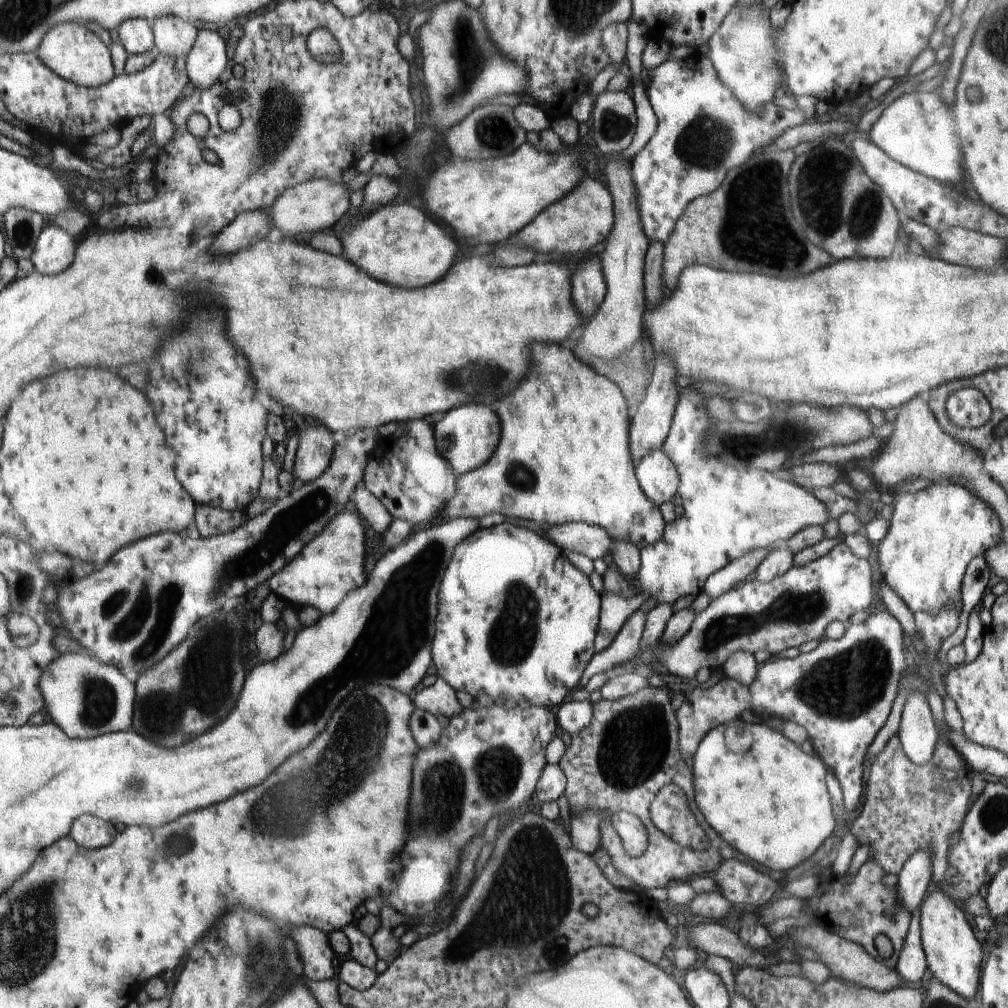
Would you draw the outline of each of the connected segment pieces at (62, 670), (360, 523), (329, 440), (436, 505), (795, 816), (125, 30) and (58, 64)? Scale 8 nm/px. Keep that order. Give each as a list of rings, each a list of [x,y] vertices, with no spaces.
[[[69,652],[61,654],[50,663],[39,680],[43,700],[47,701],[46,710],[52,723],[59,726],[73,739],[94,738],[106,733],[132,729],[132,712],[136,691],[133,682],[126,680],[126,675],[112,665],[100,664],[100,661],[86,653]]]
[[[353,502],[336,515],[327,528],[303,548],[301,554],[282,571],[267,580],[269,590],[286,600],[289,606],[303,608],[313,606],[322,615],[331,613],[349,592],[366,585],[368,580],[368,524],[357,511]]]
[[[322,424],[319,428],[309,426],[306,430],[298,430],[298,433],[299,448],[292,473],[295,481],[311,483],[328,468],[337,444],[336,436]]]
[[[423,419],[406,421],[395,432],[378,438],[378,446],[364,471],[365,487],[387,508],[393,519],[402,519],[412,526],[434,524],[444,503],[458,487],[454,469],[441,456],[435,444],[435,429]]]
[[[746,721],[747,728],[753,736],[753,743],[745,754],[739,755],[733,753],[726,747],[724,741],[724,731],[728,727],[728,724],[721,724],[718,727],[714,727],[711,731],[708,731],[703,739],[700,741],[696,753],[693,756],[693,781],[695,788],[695,801],[700,809],[700,812],[704,815],[707,823],[721,836],[722,839],[726,840],[736,852],[742,852],[742,856],[750,858],[752,862],[760,864],[760,866],[766,866],[770,870],[788,870],[788,868],[794,868],[804,860],[810,858],[820,845],[834,832],[834,813],[832,813],[832,803],[828,789],[826,787],[826,774],[827,770],[824,763],[818,756],[808,755],[803,752],[801,746],[795,742],[788,740],[780,731],[776,728],[770,728],[764,722],[761,721]]]
[[[146,19],[127,20],[119,27],[118,34],[128,56],[144,54],[155,46],[151,23]]]
[[[68,21],[57,24],[44,38],[38,57],[64,80],[88,88],[98,88],[115,78],[110,49],[91,30],[84,30],[84,27],[84,24]]]

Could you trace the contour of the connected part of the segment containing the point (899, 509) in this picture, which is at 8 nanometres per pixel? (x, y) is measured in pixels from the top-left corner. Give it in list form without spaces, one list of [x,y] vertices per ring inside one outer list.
[[[932,483],[927,488],[914,492],[900,492],[894,500],[893,516],[886,536],[880,541],[877,546],[877,555],[879,568],[883,574],[883,580],[888,585],[900,600],[913,612],[945,611],[948,607],[956,607],[959,612],[961,610],[961,584],[964,573],[966,572],[968,563],[976,556],[984,556],[988,549],[991,549],[996,544],[1003,540],[1003,532],[999,524],[998,515],[995,514],[993,508],[990,508],[981,498],[978,498],[970,490],[966,490],[962,485],[956,483]]]

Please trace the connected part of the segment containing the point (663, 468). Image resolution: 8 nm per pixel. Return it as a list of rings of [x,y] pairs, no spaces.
[[[654,449],[635,468],[635,475],[642,492],[656,506],[674,498],[679,485],[679,476],[674,463],[662,449]]]

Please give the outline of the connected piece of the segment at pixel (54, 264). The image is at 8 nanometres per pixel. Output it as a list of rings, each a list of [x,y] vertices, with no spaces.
[[[54,224],[41,230],[29,259],[37,273],[59,275],[71,266],[76,251],[71,233]]]

